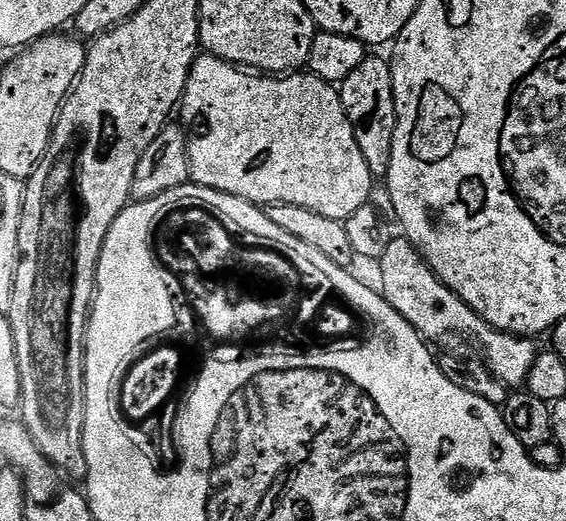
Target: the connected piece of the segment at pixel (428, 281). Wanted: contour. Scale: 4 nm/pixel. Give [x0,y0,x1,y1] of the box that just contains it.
[376,235,539,387]

